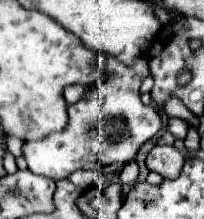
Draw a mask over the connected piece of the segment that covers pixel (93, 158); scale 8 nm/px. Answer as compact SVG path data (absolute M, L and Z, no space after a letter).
M107 57L105 79L91 85L85 97L69 105L67 127L61 133L51 133L45 139L23 145L23 155L31 171L51 179L53 175L57 175L57 179L65 179L77 169L97 169L101 175L121 171L129 161L135 159L139 147L161 127L159 113L153 107L141 103L139 87L147 75L147 59L137 61L133 69L125 69L125 65L113 61L113 57Z

